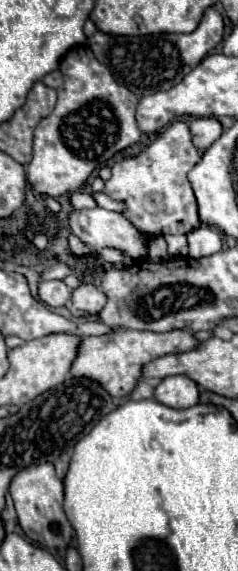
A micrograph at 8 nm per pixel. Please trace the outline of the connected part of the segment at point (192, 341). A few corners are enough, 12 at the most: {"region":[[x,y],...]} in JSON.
{"region":[[188,330],[82,338],[70,374],[128,396],[142,366],[198,346]]}

